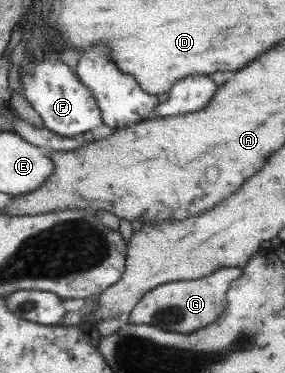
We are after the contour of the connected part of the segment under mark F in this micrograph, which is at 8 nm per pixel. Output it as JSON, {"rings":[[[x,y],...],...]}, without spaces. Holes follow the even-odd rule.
{"rings":[[[42,57],[31,62],[28,59],[24,73],[20,73],[22,93],[41,117],[43,127],[56,135],[69,138],[80,133],[87,136],[90,129],[103,124],[93,95],[74,75],[66,64],[60,61],[50,64]],[[31,67],[34,67],[34,70]]]}

